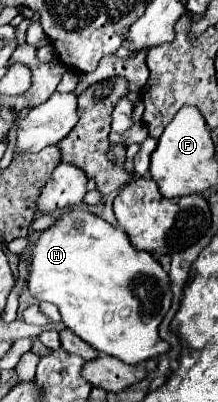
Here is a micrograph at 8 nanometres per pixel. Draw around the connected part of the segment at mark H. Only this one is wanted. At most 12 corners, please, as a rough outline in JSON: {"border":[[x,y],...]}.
{"border":[[85,208],[29,246],[27,288],[97,352],[139,364],[167,272]]}

